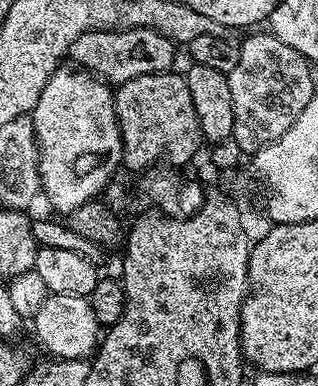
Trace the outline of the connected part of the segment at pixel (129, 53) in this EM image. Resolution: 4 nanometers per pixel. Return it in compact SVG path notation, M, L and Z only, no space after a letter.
M127 29L126 31L92 31L83 33L79 41L75 41L69 47L68 58L80 70L88 71L91 75L96 75L113 85L120 85L131 81L135 77L144 75L157 75L160 71L170 70L174 65L173 58L177 55L178 48L163 33L155 33L155 29Z

